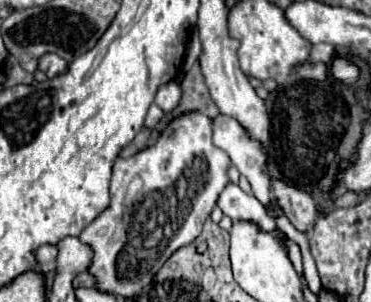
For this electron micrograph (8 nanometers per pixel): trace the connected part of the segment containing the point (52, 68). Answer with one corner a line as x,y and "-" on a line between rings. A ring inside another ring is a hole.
45,53
41,59
39,59
39,65
37,65
39,71
43,71
49,79
63,73
67,69
67,61
57,57
55,53

